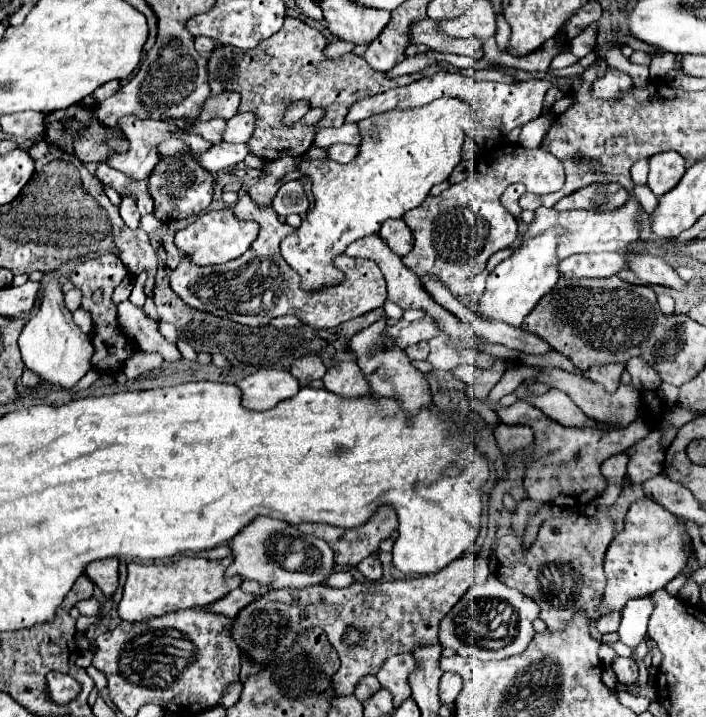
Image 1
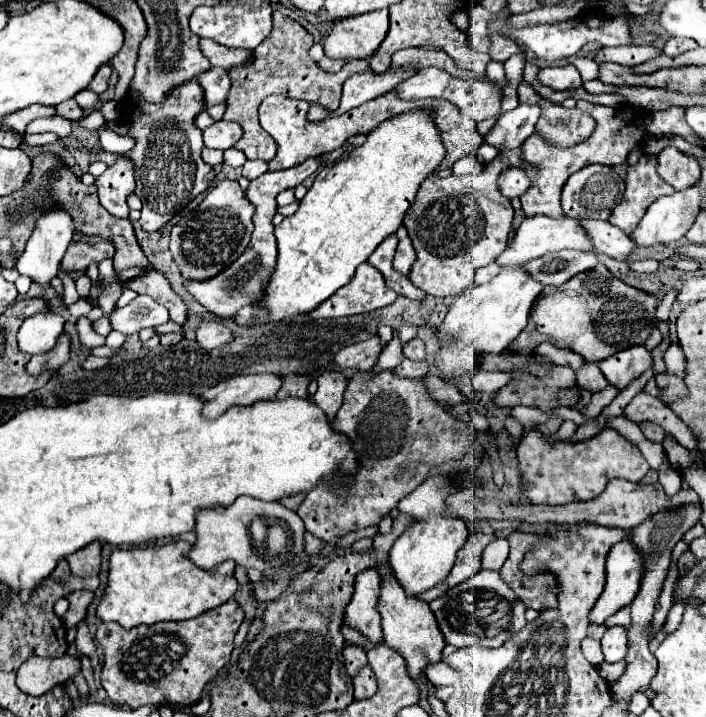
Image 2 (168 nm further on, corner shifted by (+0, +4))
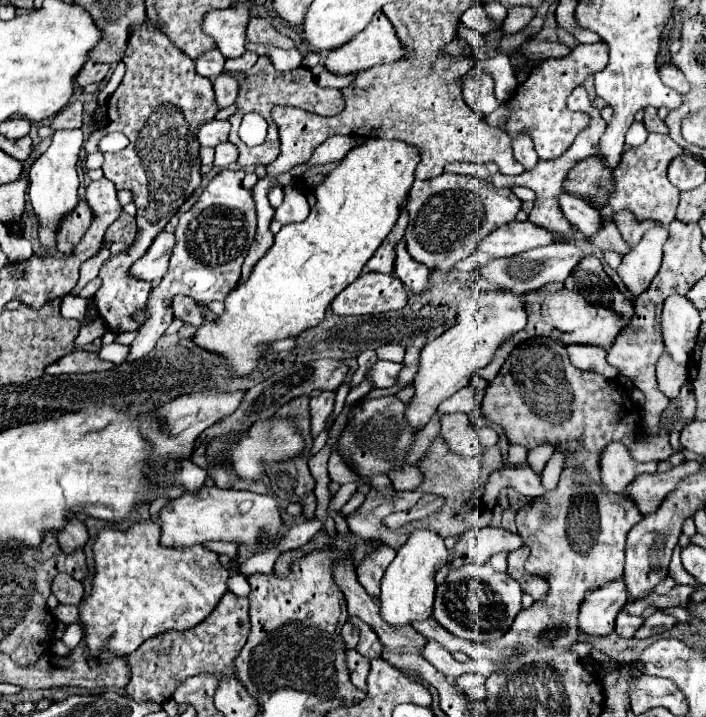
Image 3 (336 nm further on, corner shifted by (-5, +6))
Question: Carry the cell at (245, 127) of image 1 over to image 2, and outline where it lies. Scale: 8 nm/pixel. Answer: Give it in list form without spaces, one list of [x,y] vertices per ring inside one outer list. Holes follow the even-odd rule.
[[[219,120],[207,130],[203,130],[203,144],[207,148],[217,148],[217,150],[227,150],[235,146],[235,142],[241,138],[243,130],[235,122],[225,122]]]

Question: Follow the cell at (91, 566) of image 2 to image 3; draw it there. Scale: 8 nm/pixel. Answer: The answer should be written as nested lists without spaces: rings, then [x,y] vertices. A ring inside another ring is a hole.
[[[72,520],[72,526],[68,524],[68,528],[64,528],[64,532],[60,532],[60,536],[56,536],[60,542],[60,548],[68,554],[74,554],[76,548],[84,548],[88,542],[88,528],[82,520]]]

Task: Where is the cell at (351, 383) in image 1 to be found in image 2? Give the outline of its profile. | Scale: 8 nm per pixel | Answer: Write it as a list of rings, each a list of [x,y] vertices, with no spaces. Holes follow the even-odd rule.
[[[331,370],[325,372],[317,378],[319,390],[315,392],[313,400],[315,404],[327,414],[327,420],[333,420],[337,410],[343,404],[343,392],[347,388],[347,378],[343,376],[341,370]]]

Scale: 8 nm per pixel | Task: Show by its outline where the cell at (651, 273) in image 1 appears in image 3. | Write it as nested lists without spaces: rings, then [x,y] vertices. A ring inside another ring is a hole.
[[[564,192],[564,196],[560,196],[560,206],[564,216],[576,226],[580,228],[580,232],[588,238],[592,238],[594,234],[598,234],[604,226],[604,218],[600,214],[600,210],[592,208],[586,200],[580,200],[576,196],[568,196]]]

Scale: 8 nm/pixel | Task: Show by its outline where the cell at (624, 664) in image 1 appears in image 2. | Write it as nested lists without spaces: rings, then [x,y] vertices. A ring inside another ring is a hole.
[[[611,626],[607,628],[605,636],[601,638],[603,646],[603,656],[605,662],[619,662],[625,658],[627,652],[627,634],[623,626]]]

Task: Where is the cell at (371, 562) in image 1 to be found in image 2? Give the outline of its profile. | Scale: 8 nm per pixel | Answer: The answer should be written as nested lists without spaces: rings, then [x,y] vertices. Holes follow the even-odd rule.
[[[375,568],[365,570],[355,580],[355,592],[353,598],[345,610],[345,626],[355,628],[361,632],[369,642],[381,644],[383,632],[381,632],[381,616],[377,612],[377,600],[379,600],[379,574]]]

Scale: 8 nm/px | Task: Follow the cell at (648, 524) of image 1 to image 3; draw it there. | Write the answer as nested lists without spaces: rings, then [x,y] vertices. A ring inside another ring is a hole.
[[[624,578],[606,584],[604,588],[588,594],[588,600],[580,606],[580,630],[592,636],[606,636],[614,630],[614,618],[628,602],[628,590]]]

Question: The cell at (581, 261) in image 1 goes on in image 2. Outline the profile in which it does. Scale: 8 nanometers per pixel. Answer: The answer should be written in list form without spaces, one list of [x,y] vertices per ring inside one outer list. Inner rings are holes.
[[[561,250],[555,254],[543,254],[543,258],[535,258],[523,264],[523,268],[527,270],[527,274],[531,274],[531,278],[535,278],[535,282],[557,288],[575,274],[595,268],[597,262],[599,260],[593,252]]]

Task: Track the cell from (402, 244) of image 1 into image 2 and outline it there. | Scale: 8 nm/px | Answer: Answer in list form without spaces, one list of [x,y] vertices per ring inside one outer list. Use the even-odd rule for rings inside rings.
[[[401,226],[397,230],[397,236],[399,236],[399,246],[397,246],[397,252],[395,252],[395,258],[393,258],[393,268],[405,276],[409,276],[411,272],[411,264],[415,262],[415,250],[411,246],[411,238],[407,236],[407,230],[405,226]]]

